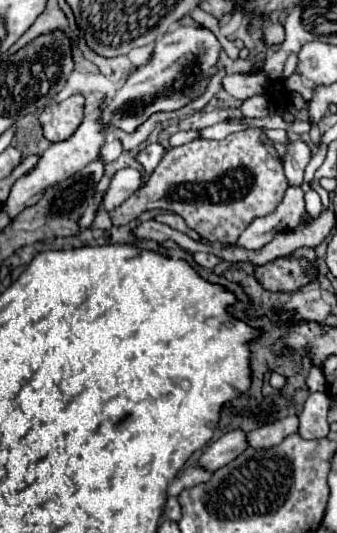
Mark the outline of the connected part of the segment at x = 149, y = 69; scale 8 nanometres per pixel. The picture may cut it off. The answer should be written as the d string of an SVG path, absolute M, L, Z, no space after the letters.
M176 26L168 30L164 36L156 38L156 48L148 64L138 72L132 72L126 78L124 86L116 90L114 98L102 104L102 124L106 128L114 124L114 128L132 134L152 114L174 112L188 106L206 92L212 68L216 66L220 52L222 44L214 36L214 32L204 26Z

